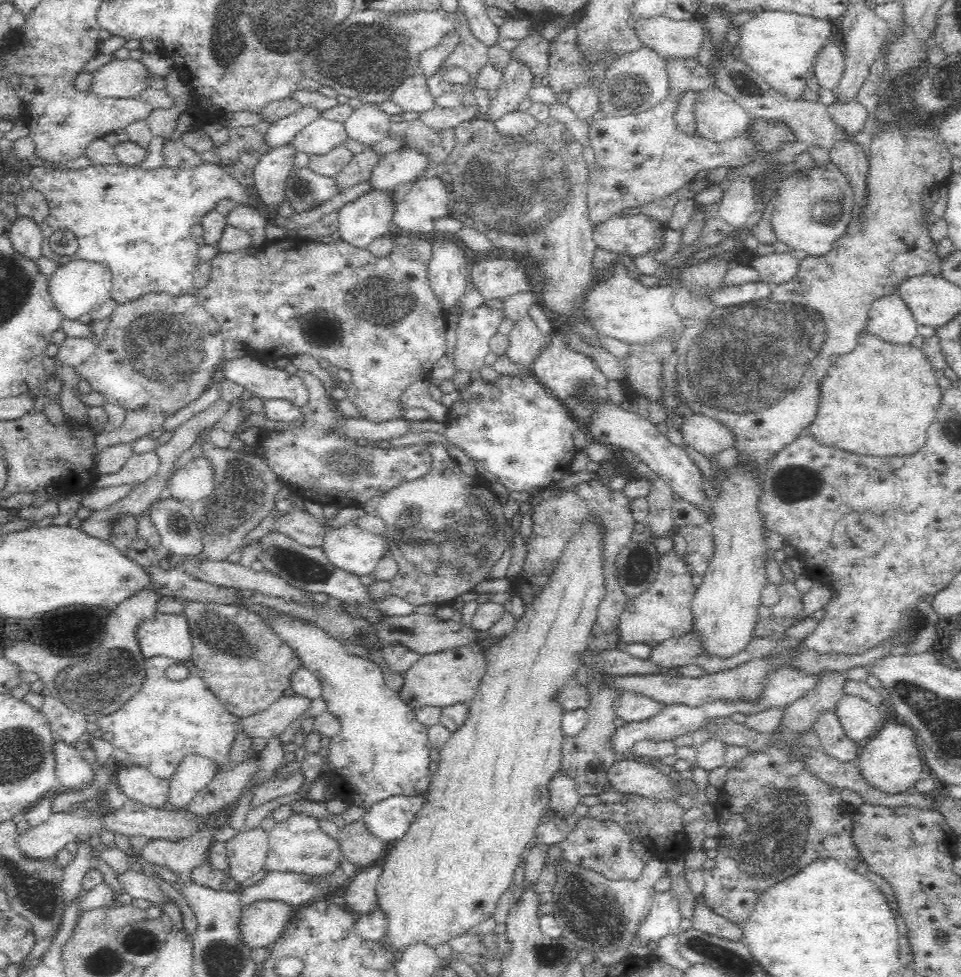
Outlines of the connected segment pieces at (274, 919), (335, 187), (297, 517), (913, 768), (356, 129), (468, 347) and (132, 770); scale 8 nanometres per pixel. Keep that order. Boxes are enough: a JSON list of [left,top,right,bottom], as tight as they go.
[[237,902,293,951],[285,166,347,215],[276,509,325,545],[856,722,926,795],[345,103,390,145],[455,303,504,372],[116,762,169,808]]

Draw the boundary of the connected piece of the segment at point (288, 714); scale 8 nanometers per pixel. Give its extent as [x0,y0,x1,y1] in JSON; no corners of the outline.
[238,695,311,738]

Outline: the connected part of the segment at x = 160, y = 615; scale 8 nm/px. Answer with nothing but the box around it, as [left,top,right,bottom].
[134,612,192,662]

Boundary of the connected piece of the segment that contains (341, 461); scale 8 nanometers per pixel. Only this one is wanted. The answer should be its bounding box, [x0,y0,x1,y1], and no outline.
[259,373,432,508]

